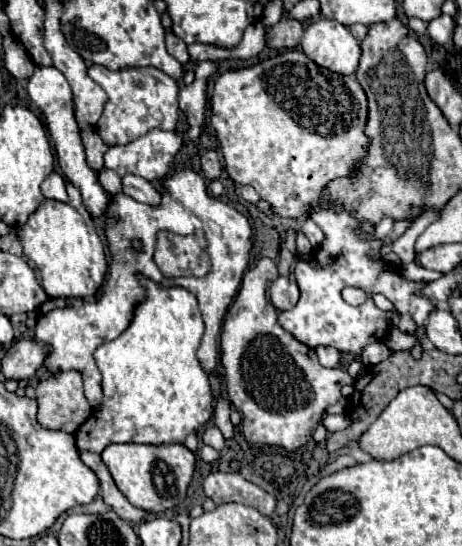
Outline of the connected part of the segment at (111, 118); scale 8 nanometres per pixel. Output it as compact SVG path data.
M91 66L89 76L107 92L107 104L103 116L99 118L95 130L105 140L105 144L129 144L141 134L147 134L153 128L173 130L179 118L179 86L173 78L157 68L123 68L123 70L107 70L103 66Z

